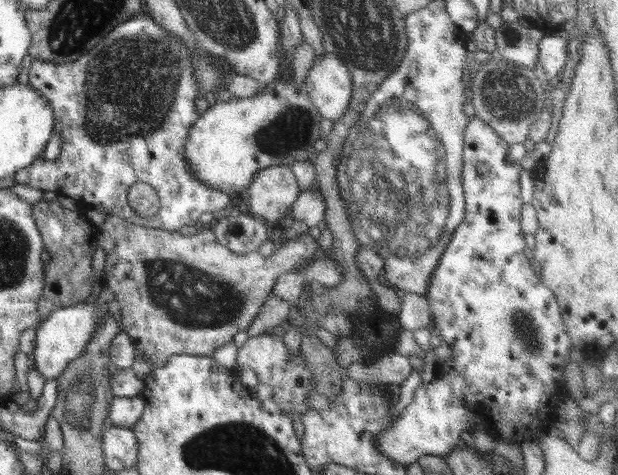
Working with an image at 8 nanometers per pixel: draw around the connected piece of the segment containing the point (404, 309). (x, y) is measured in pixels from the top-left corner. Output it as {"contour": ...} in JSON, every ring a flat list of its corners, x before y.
{"contour":[[402,293,398,316,406,330,432,327,432,311,425,297,416,293]]}

